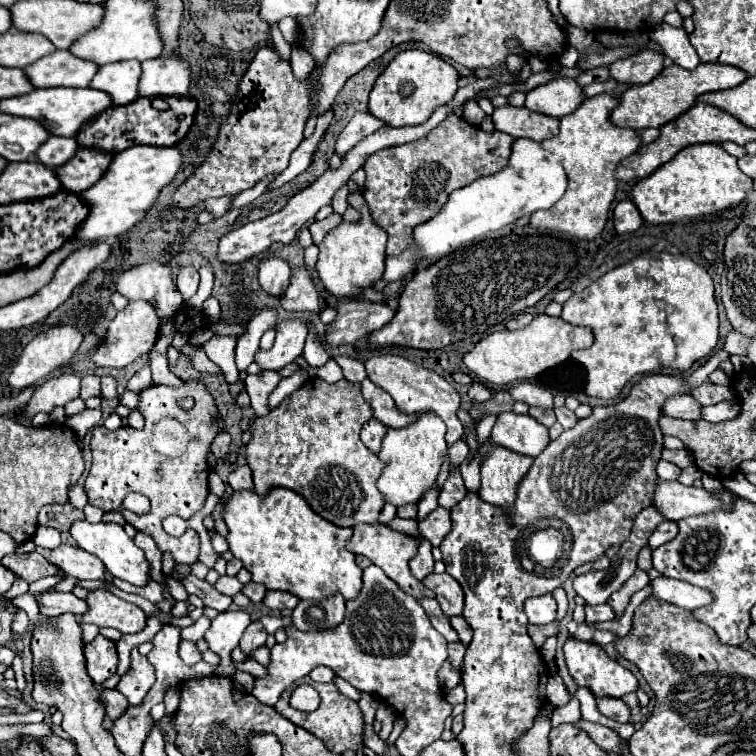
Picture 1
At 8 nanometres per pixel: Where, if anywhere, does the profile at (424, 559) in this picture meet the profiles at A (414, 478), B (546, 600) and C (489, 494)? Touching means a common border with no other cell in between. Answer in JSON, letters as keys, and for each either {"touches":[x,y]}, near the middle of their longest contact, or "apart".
{"A":"apart","B":"apart","C":"apart"}

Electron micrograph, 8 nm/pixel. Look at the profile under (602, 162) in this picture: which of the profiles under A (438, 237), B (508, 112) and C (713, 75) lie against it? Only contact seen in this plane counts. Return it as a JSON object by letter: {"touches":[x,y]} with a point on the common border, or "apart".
{"A":{"touches":[566,176]},"B":{"touches":[554,135]},"C":{"touches":[618,125]}}

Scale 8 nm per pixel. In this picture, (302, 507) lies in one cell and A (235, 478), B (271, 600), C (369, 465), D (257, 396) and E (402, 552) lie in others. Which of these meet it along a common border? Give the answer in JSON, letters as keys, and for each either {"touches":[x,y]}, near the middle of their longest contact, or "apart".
{"A":{"touches":[244,489]},"B":{"touches":[285,590]},"C":{"touches":[305,501]},"D":"apart","E":{"touches":[347,541]}}

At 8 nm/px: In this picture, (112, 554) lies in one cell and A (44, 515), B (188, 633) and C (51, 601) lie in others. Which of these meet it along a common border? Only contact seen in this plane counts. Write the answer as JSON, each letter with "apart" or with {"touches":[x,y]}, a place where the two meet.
{"A":{"touches":[75,521]},"B":"apart","C":"apart"}

